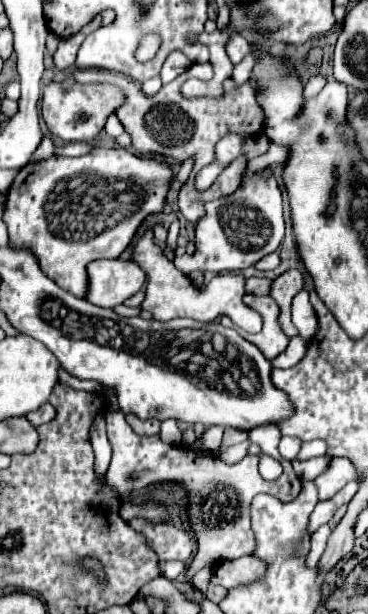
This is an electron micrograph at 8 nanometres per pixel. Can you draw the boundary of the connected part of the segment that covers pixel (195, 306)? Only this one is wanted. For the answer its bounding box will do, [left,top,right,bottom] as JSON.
[134,231,262,333]

